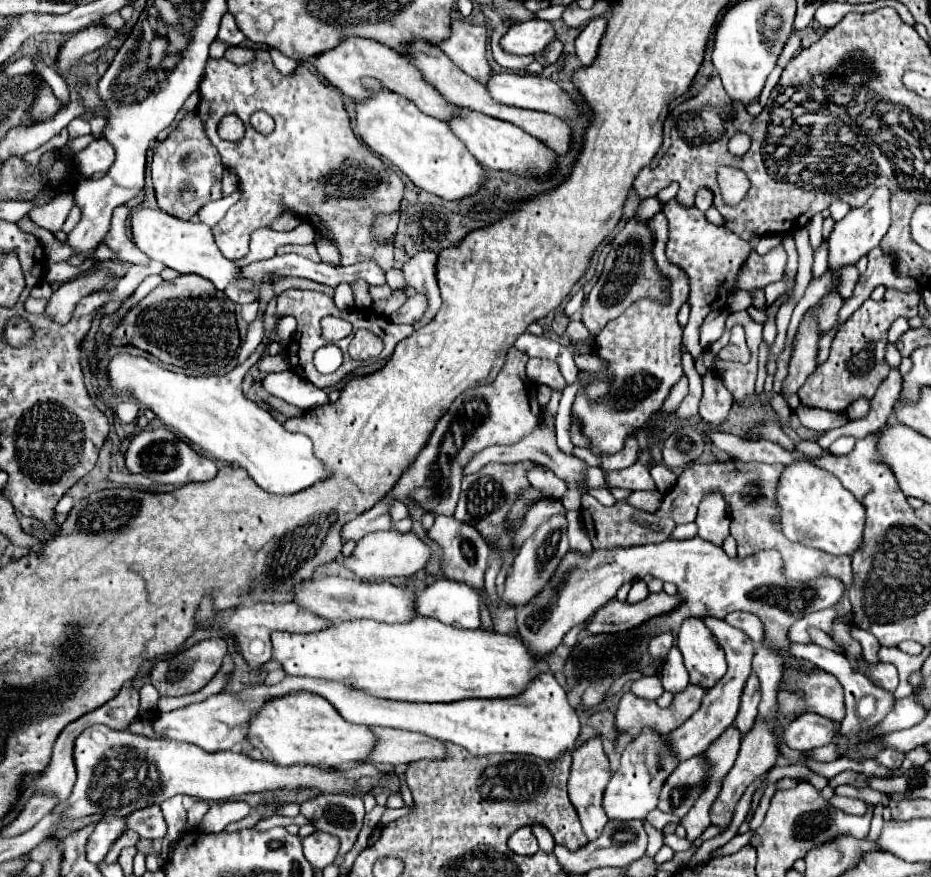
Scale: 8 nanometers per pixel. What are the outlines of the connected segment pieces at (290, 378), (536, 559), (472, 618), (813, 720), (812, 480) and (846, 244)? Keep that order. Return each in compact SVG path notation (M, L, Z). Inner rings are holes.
M291 370L267 374L263 378L263 388L273 396L283 398L285 402L289 402L293 406L299 406L301 410L313 410L315 406L329 404L329 398L323 390L319 390L311 382L299 378Z
M555 514L551 516L547 522L543 522L533 536L529 536L509 574L507 574L507 580L505 580L505 590L503 590L503 602L511 604L511 606L521 606L521 604L527 604L535 594L539 594L543 590L543 586L549 582L551 574L555 572L557 564L561 562L561 558L565 556L565 552L569 550L569 544L567 544L567 520L563 514Z
M437 580L427 586L417 596L417 612L447 626L465 630L481 628L481 598L463 582Z
M805 712L787 726L787 730L783 732L783 738L789 748L805 752L833 742L835 730L837 730L837 724L831 722L829 718L823 718L813 712Z
M793 462L785 466L779 486L777 502L781 506L783 534L791 542L799 542L809 548L817 548L829 554L853 556L861 548L865 528L865 508L855 496L845 490L831 472L817 468L811 462Z
M881 186L875 190L875 194L871 194L871 198L867 200L867 204L859 206L859 208L851 208L849 214L835 222L833 234L829 236L827 244L829 244L829 266L839 270L847 264L855 264L863 254L867 254L871 248L879 246L879 238L883 238L889 230L891 224L891 210L889 210L889 188Z

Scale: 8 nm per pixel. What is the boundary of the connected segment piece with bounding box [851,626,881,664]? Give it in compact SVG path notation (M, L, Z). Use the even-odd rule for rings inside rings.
M851 626L851 634L853 634L853 638L857 638L859 642L861 642L861 646L863 646L863 658L867 660L867 662L871 662L871 664L877 664L879 662L879 658L877 658L877 652L879 652L879 642L877 642L877 638L875 636L871 636L869 632L865 632L863 628L859 628L859 626Z

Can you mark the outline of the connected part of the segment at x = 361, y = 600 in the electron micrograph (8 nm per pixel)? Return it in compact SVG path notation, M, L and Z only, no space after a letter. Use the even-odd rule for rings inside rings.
M325 576L321 580L307 580L295 586L295 602L303 608L309 608L321 618L327 620L349 620L349 618L371 618L377 622L409 622L415 618L415 594L403 586L389 582L363 582L363 580L345 580L339 576Z

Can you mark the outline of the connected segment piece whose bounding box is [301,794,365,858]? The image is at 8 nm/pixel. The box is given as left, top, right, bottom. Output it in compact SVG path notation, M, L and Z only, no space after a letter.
M321 794L301 804L301 816L305 816L315 826L315 830L337 836L341 840L339 858L343 858L357 840L365 808L363 800L353 796Z

